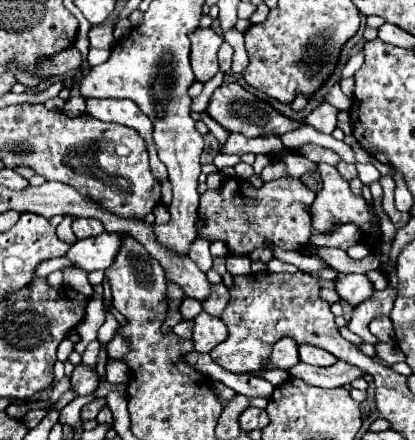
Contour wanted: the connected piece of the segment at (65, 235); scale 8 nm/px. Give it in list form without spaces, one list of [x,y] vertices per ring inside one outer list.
[[[63,216],[63,222],[57,226],[57,236],[69,244],[73,244],[77,238],[73,236],[73,230],[71,230],[71,222],[73,222],[73,216]]]

